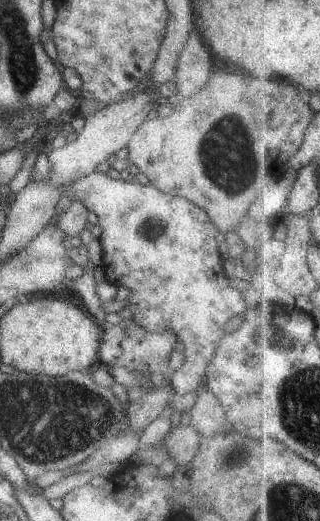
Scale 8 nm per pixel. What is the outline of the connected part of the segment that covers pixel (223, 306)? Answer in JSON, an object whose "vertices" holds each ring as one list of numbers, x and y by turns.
{"vertices":[[92,172,60,188,60,197,68,196,80,202,88,211,94,212,102,228,99,239,102,248,100,265,104,278,116,287,123,286,130,291,125,308,130,311,131,322,144,330,161,332,170,330,184,347,183,364,170,370,168,382,173,393,184,396,203,385,206,366,216,344,224,336,224,324,232,317,241,315,249,307,252,296,248,289,230,287,221,266,222,257,217,252,215,227,208,221,202,208,194,206,184,198,160,192,154,186,131,181,112,180,101,172]]}

